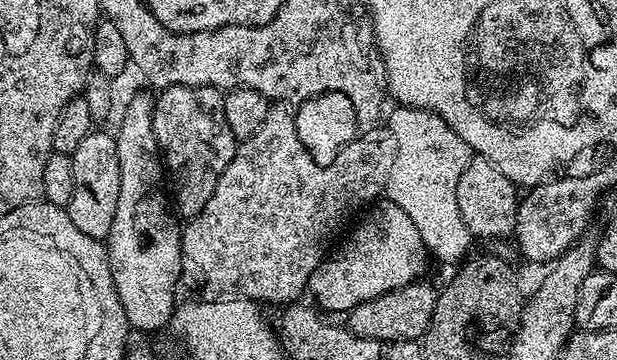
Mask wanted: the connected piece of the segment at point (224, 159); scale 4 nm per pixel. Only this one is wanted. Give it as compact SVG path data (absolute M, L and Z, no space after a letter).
M171 86L156 93L153 101L153 129L157 146L163 153L168 179L173 179L171 200L178 217L192 218L201 213L203 206L207 206L207 198L215 194L215 186L223 170L227 170L231 158L237 153L239 141L231 134L231 126L227 126L227 114L223 114L224 101L222 89L211 86Z

